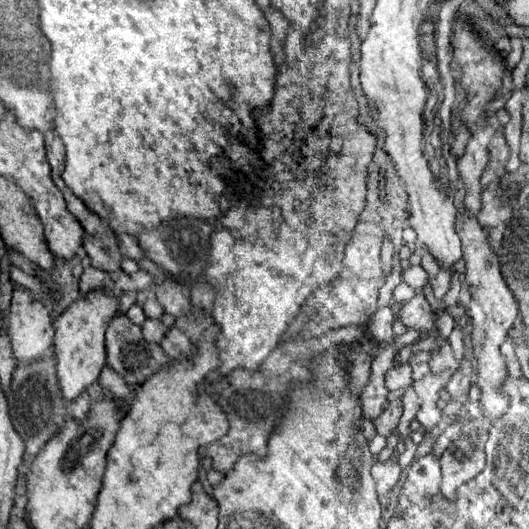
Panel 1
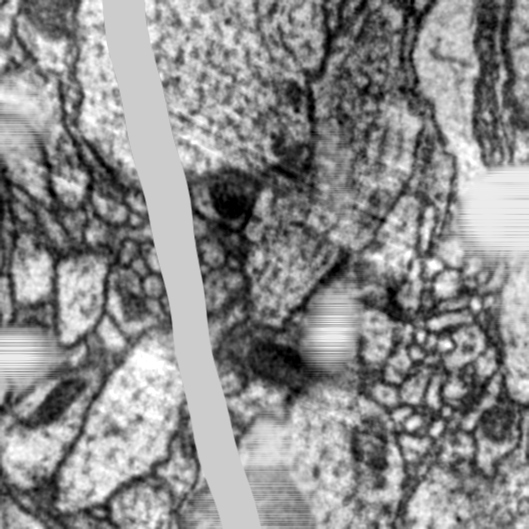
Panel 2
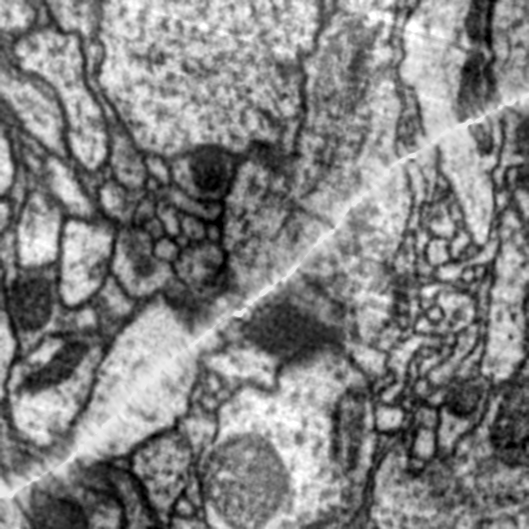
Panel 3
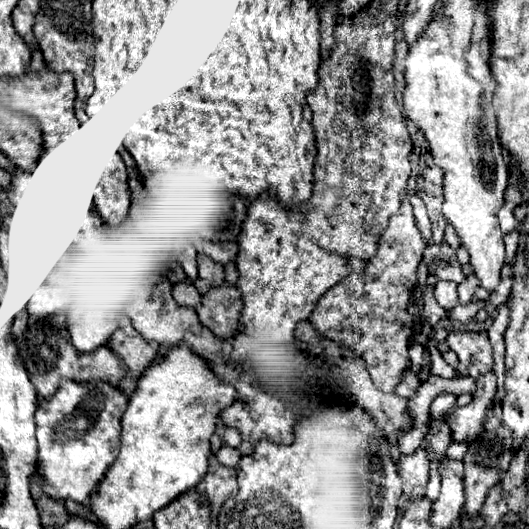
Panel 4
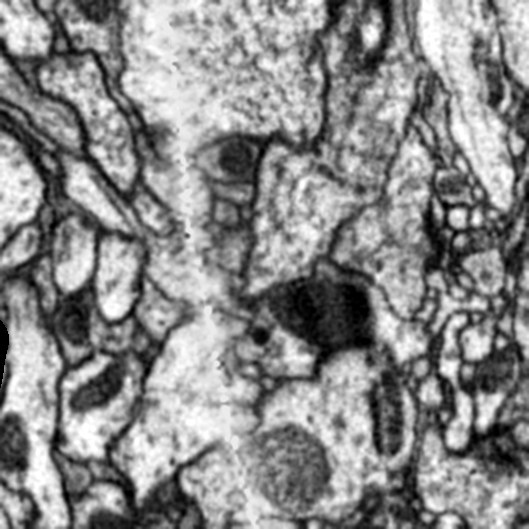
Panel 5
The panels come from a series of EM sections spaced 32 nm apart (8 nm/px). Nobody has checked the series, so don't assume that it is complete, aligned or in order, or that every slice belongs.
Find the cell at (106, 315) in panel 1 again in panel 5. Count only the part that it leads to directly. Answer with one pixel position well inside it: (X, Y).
(116, 285)

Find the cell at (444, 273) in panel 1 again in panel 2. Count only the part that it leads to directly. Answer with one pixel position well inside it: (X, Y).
(475, 265)

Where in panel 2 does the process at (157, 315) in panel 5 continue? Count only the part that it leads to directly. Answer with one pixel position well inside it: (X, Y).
(113, 342)

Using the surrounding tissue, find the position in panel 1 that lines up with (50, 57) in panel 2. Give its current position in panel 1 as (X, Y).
(30, 114)

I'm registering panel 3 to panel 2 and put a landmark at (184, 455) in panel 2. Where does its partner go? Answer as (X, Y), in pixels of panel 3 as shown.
(204, 409)

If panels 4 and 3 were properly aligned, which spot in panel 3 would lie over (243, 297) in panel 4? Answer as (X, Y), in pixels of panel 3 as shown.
(223, 256)

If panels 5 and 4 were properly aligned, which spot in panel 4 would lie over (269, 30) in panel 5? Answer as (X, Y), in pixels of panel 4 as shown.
(265, 95)

